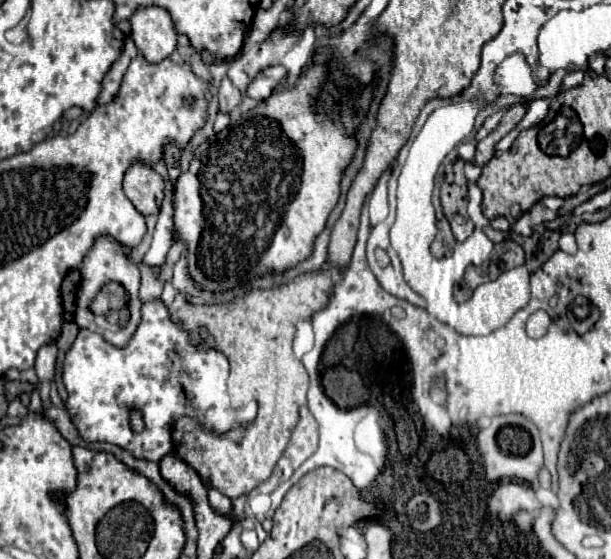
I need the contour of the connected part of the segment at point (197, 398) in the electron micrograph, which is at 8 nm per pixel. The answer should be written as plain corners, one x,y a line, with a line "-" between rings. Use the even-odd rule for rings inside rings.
159,300
147,302
141,308
141,324
125,348
115,348
107,344
99,334
89,330
79,330
75,342
65,354
63,362
63,384
67,388
67,410
73,414
77,428
85,440
113,442
129,448
137,458
161,460
171,452
171,428
179,416
197,416
205,428
215,432
225,432
237,424
249,424
255,416
239,416
229,406
227,378
229,364
221,352
213,350
213,340
203,332
203,344
191,346
187,332
179,330
167,314
167,306
-
137,406
143,412
145,430
133,434
129,428
129,408

